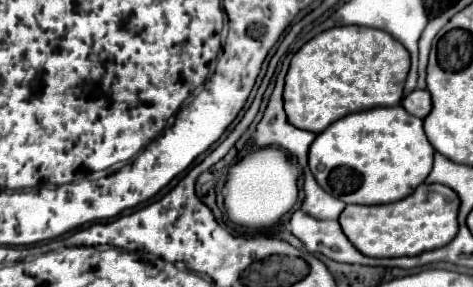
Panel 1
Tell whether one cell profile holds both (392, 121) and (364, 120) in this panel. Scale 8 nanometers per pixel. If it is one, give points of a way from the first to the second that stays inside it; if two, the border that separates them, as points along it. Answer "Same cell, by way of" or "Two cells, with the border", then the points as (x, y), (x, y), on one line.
Same cell, by way of (378, 121)

